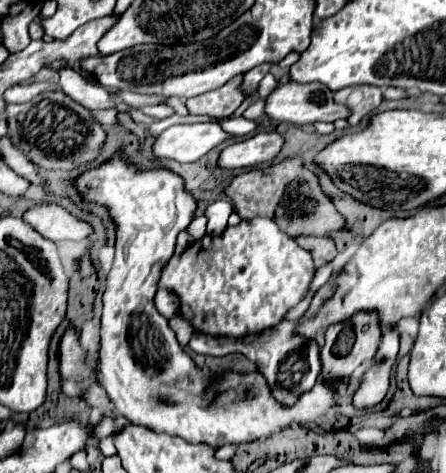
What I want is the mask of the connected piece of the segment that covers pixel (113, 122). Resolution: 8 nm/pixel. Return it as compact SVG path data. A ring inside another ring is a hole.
M104 110L104 112L92 112L96 116L96 120L100 120L102 126L122 126L122 122L118 120L118 110Z

